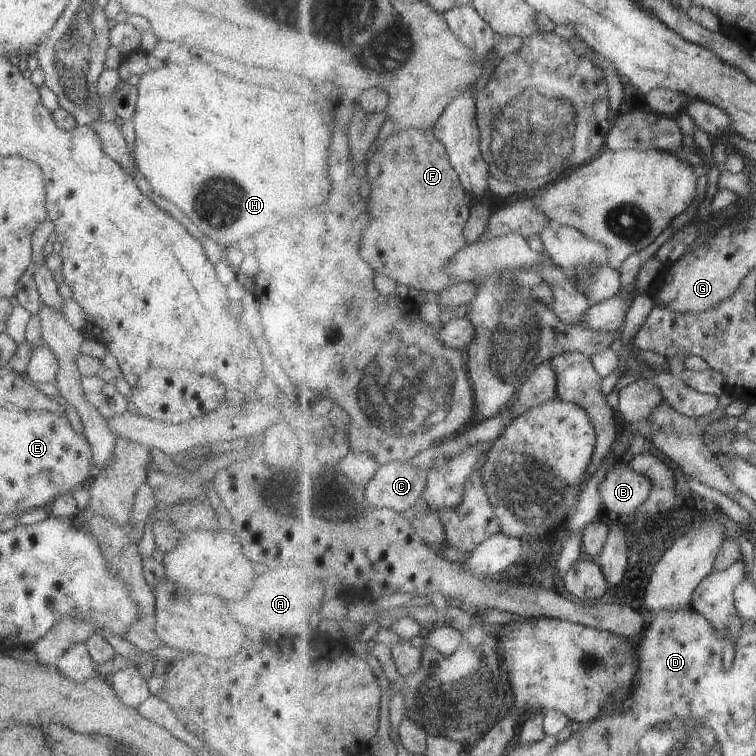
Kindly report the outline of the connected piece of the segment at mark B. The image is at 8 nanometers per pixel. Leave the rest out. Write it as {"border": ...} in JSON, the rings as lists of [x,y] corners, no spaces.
{"border":[[[620,458],[600,484],[603,511],[618,518],[639,512],[652,488],[650,478],[634,469],[629,459]]]}

